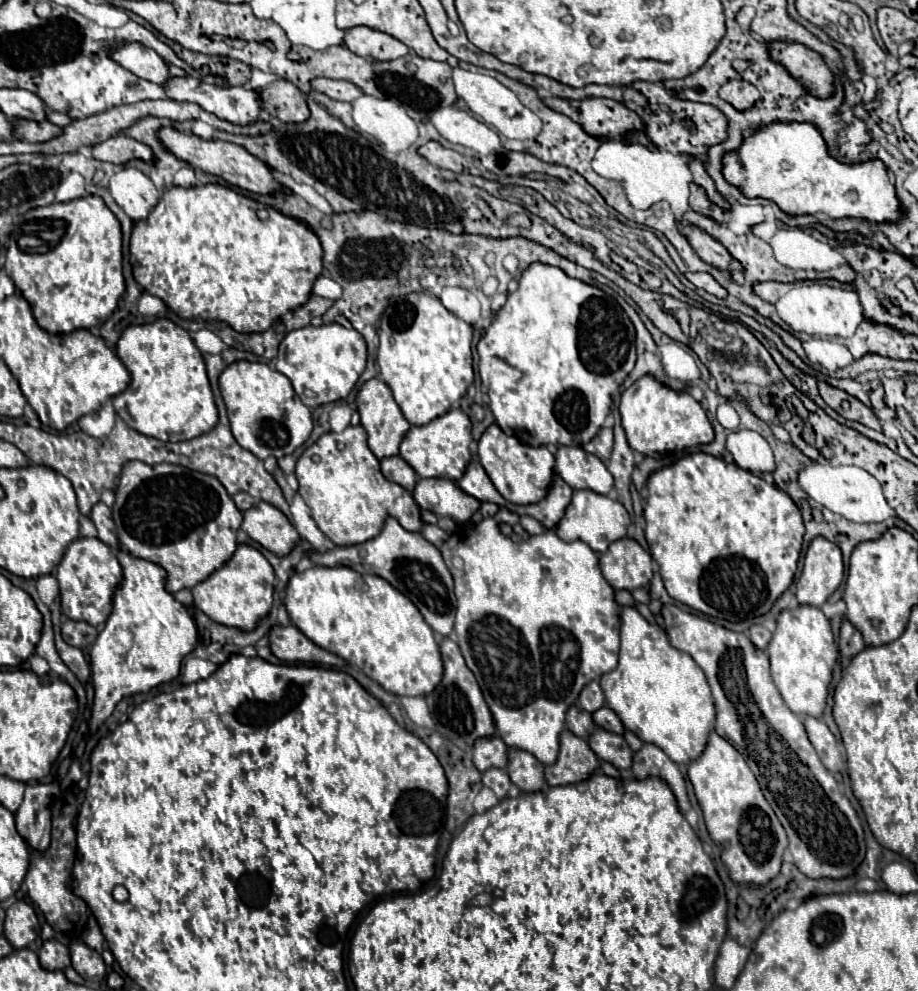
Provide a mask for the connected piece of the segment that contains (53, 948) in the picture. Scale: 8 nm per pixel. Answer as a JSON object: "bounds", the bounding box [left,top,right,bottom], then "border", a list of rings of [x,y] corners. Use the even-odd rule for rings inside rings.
{"bounds":[38,939,70,971],"border":[[[56,939],[44,941],[42,949],[38,951],[38,957],[42,967],[50,971],[64,971],[70,965],[70,949]]]}

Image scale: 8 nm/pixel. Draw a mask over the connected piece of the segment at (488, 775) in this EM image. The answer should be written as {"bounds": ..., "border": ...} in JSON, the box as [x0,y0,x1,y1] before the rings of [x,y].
{"bounds":[482,769,512,799],"border":[[[488,769],[484,775],[482,775],[482,783],[486,787],[490,787],[498,799],[504,799],[508,795],[508,789],[512,785],[506,769]]]}

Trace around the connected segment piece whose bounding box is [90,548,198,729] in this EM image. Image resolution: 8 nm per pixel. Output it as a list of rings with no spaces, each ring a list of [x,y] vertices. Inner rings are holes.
[[[120,548],[116,550],[116,557],[124,569],[124,579],[114,595],[112,615],[90,649],[92,683],[96,689],[90,729],[98,729],[124,695],[146,693],[160,683],[172,681],[180,673],[182,659],[198,641],[192,615],[164,587],[166,571],[160,565],[132,557]]]

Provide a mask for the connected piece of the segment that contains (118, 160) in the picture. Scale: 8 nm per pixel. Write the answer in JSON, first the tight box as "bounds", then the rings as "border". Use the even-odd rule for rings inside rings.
{"bounds":[90,133,154,165],"border":[[[122,133],[112,135],[110,139],[92,145],[90,151],[92,151],[94,159],[102,159],[102,161],[116,163],[116,165],[122,165],[130,159],[144,159],[148,163],[154,161],[154,153],[148,145],[142,145]]]}

